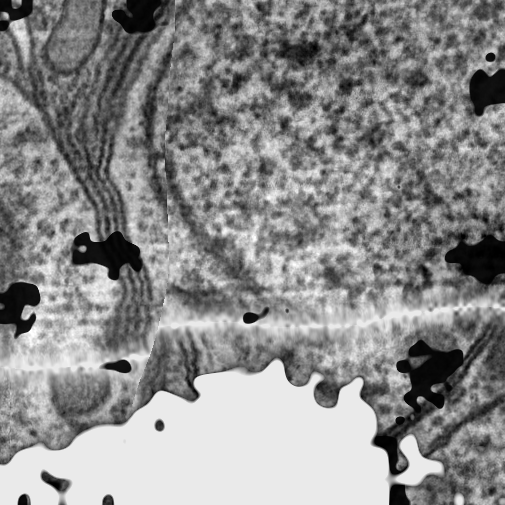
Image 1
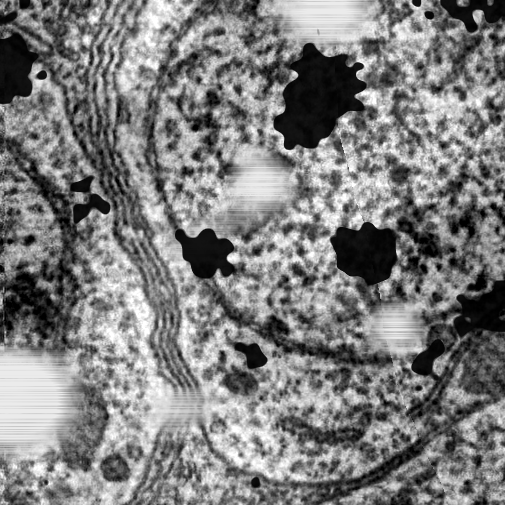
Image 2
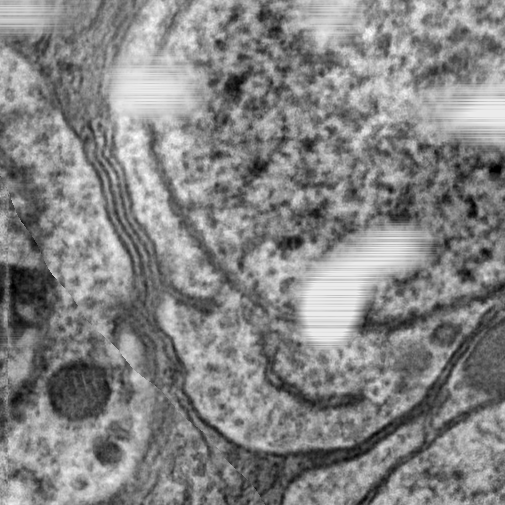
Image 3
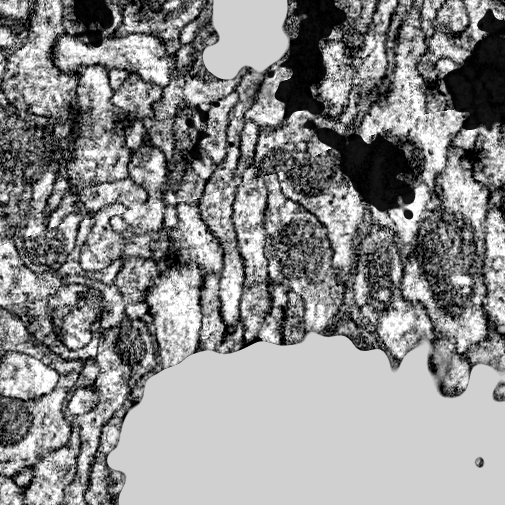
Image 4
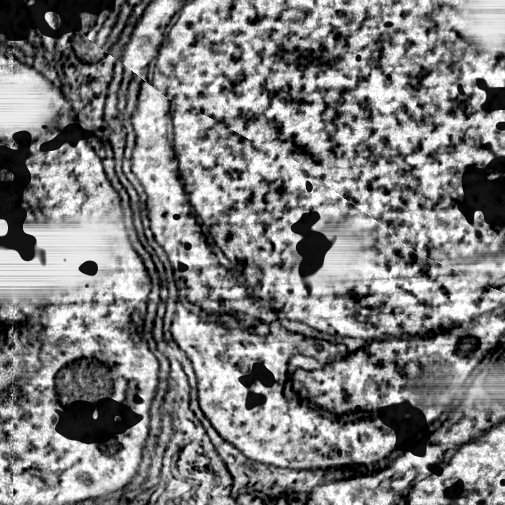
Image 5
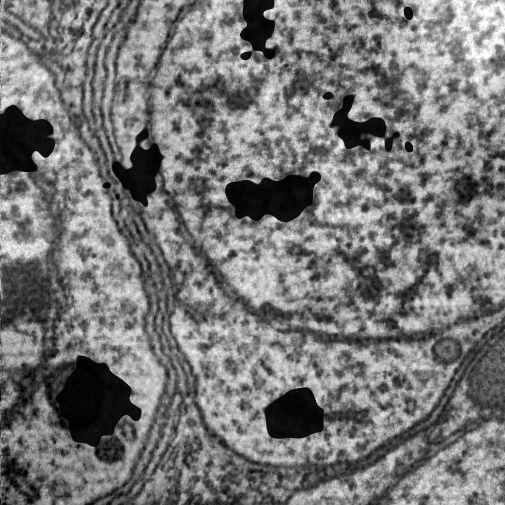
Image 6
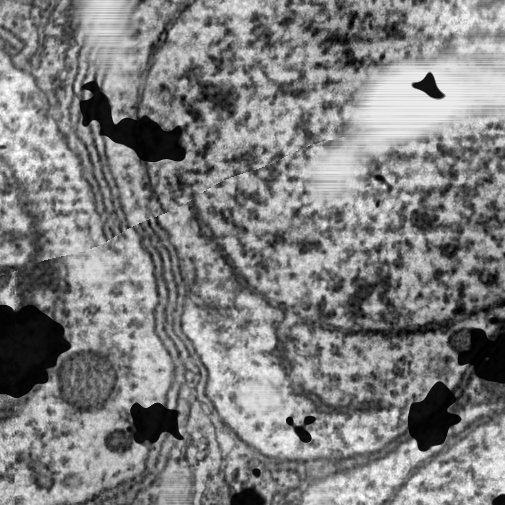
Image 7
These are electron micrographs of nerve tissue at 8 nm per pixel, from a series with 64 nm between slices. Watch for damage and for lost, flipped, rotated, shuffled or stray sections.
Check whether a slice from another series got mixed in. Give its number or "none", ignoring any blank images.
4

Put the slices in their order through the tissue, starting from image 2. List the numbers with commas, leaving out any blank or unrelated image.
2, 6, 7, 3, 5, 1

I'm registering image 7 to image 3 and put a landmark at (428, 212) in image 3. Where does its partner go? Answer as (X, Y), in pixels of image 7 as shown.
(449, 215)

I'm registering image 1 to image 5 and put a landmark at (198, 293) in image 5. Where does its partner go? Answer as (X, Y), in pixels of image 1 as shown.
(177, 273)

